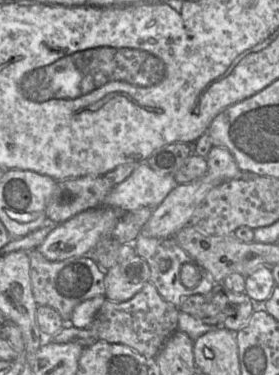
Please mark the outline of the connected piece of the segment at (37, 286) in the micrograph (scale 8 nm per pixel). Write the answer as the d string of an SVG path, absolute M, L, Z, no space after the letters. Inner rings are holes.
M37 249L28 252L32 293L38 306L55 309L63 321L70 323L74 309L89 299L105 295L105 271L91 256L70 258L53 262L47 260Z

